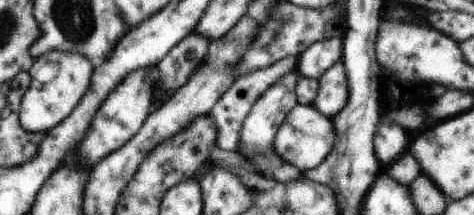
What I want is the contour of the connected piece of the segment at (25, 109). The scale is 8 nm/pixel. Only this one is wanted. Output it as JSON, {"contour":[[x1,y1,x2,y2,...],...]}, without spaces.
{"contour":[[52,50,36,58,28,70,31,86,23,95,19,111,23,128,32,133,50,131,54,125,66,119,90,87,93,69,91,61,81,53]]}

